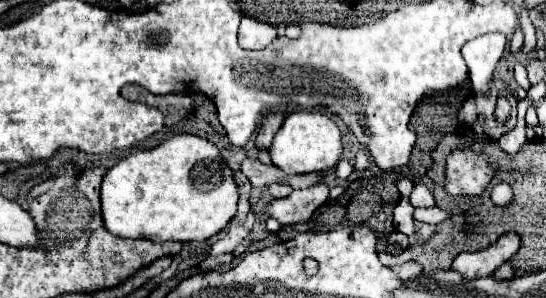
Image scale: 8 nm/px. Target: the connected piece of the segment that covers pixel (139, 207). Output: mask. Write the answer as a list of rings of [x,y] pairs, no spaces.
[[[179,134],[179,136],[173,136],[173,138],[165,140],[163,144],[159,144],[153,150],[135,152],[133,156],[117,162],[103,176],[103,182],[101,182],[101,214],[103,214],[103,224],[105,224],[105,228],[113,236],[119,236],[119,238],[147,238],[147,240],[153,240],[153,242],[167,242],[167,240],[173,240],[173,242],[207,242],[217,232],[221,232],[229,224],[229,220],[235,216],[235,212],[237,212],[237,198],[239,198],[239,192],[237,192],[237,186],[233,182],[233,172],[229,170],[227,162],[219,156],[217,146],[213,142],[209,142],[209,140],[203,140],[203,138],[191,136],[191,134]]]

